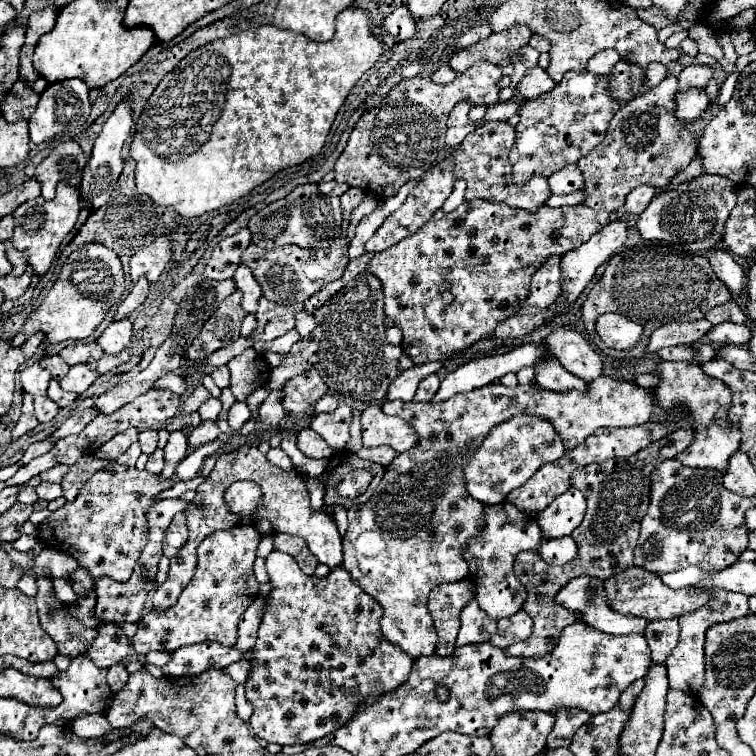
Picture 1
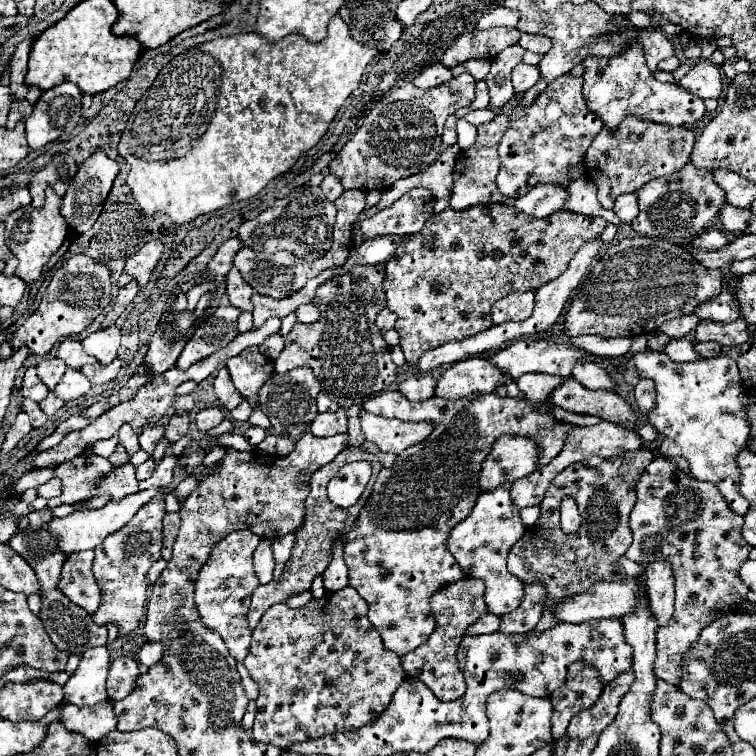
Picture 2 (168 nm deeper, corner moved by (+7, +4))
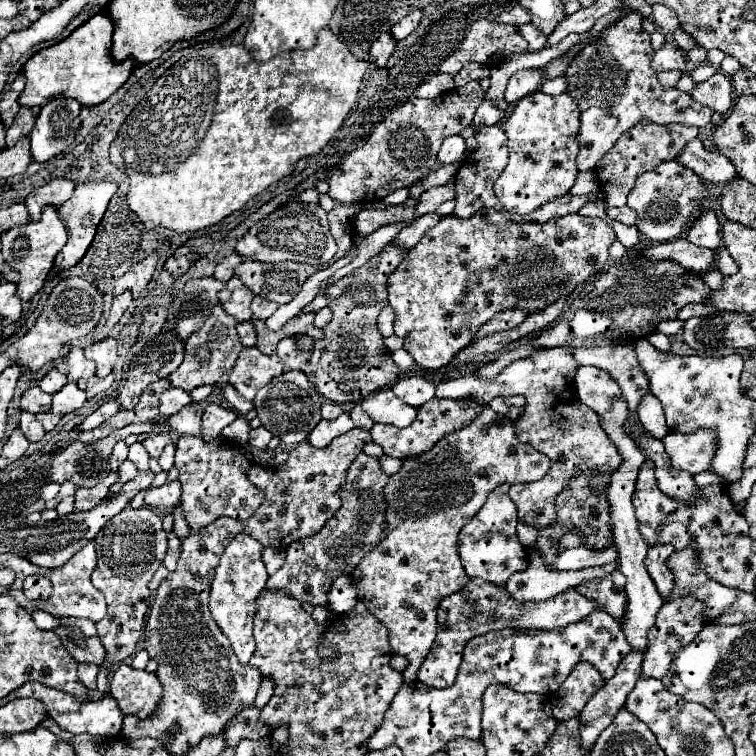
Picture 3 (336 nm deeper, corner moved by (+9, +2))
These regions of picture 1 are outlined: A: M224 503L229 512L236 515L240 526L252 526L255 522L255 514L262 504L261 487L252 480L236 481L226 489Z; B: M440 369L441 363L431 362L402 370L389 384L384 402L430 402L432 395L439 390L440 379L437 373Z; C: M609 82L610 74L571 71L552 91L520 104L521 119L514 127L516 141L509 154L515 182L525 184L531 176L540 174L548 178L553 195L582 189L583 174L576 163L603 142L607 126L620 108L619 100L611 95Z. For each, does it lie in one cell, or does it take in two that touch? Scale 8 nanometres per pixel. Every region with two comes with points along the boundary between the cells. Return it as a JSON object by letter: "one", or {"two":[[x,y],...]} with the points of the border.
{"A":"one","B":{"two":[[436,373],[430,372],[418,382],[416,391],[411,397],[412,399]]},"C":{"two":[[575,164],[565,165],[547,177]]}}

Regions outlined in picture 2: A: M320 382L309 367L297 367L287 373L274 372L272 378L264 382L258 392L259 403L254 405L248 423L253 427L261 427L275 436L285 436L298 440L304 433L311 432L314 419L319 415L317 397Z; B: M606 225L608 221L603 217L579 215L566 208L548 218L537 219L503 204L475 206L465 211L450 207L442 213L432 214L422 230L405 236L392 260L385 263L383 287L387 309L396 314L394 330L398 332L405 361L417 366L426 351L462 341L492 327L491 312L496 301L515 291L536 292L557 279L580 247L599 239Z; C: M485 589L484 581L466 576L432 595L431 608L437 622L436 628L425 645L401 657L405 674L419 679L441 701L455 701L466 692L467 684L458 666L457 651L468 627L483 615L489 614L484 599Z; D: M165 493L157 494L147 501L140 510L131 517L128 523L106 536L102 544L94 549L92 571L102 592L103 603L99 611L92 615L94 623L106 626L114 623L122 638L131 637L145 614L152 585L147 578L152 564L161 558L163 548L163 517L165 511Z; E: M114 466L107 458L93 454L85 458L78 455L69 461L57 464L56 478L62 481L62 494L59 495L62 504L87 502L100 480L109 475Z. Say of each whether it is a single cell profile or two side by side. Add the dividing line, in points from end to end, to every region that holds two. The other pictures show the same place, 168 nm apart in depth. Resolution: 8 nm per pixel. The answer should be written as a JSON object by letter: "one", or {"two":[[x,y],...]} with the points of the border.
{"A":{"two":[[259,403],[261,412],[271,424],[270,430]]},"B":"one","C":"one","D":"one","E":"one"}

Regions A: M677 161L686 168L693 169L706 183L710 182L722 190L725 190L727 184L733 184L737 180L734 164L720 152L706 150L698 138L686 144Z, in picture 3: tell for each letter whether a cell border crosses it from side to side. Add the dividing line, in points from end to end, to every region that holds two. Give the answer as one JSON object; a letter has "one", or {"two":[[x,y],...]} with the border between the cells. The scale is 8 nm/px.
{"A":"one"}

